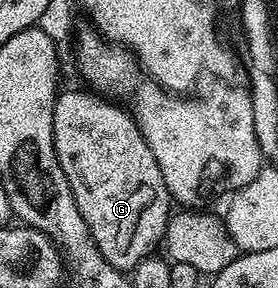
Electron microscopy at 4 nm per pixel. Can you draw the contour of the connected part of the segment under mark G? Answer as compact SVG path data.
M94 91L63 92L53 106L53 146L93 242L114 268L134 270L164 243L173 201L135 119Z

